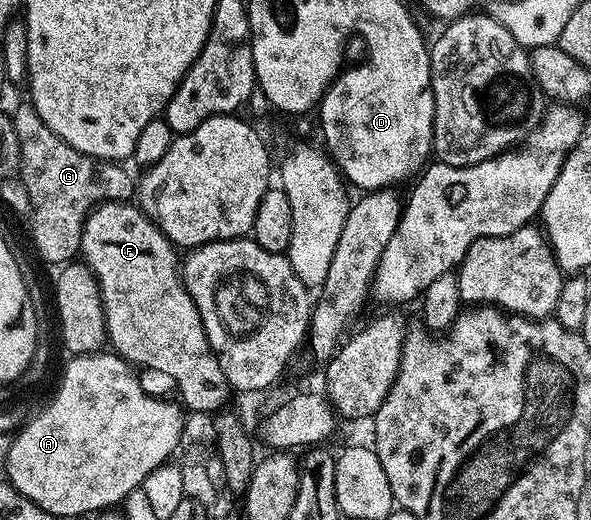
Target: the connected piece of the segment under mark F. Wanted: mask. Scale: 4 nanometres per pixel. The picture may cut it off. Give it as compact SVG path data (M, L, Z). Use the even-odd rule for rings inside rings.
M110 200L98 204L85 220L80 255L101 287L101 305L105 308L108 343L113 343L113 348L122 356L122 361L130 360L125 362L130 365L138 364L141 368L150 368L151 371L173 380L178 394L181 395L180 403L190 413L216 413L225 404L225 369L221 367L217 353L209 345L209 339L203 330L203 322L199 318L197 304L185 288L179 256L177 260L178 249L146 213L145 216L133 202Z

